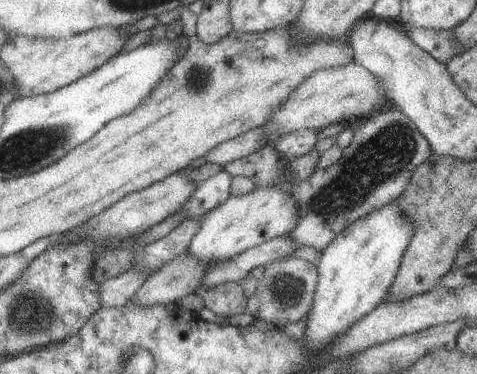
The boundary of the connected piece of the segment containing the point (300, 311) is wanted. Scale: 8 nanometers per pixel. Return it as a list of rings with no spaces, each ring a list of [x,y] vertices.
[[[286,258],[264,265],[264,274],[256,285],[257,317],[267,325],[282,328],[305,317],[313,303],[318,271],[315,264],[299,258]]]

